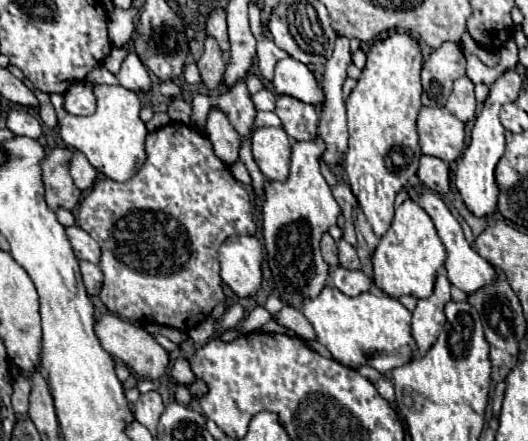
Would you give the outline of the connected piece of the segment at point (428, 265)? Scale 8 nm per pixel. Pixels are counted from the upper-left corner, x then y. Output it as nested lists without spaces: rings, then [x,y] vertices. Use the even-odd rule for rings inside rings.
[[[407,199],[395,209],[393,223],[373,253],[373,283],[389,297],[429,297],[433,293],[435,275],[443,267],[445,257],[447,251],[435,231],[431,217],[415,201]]]

